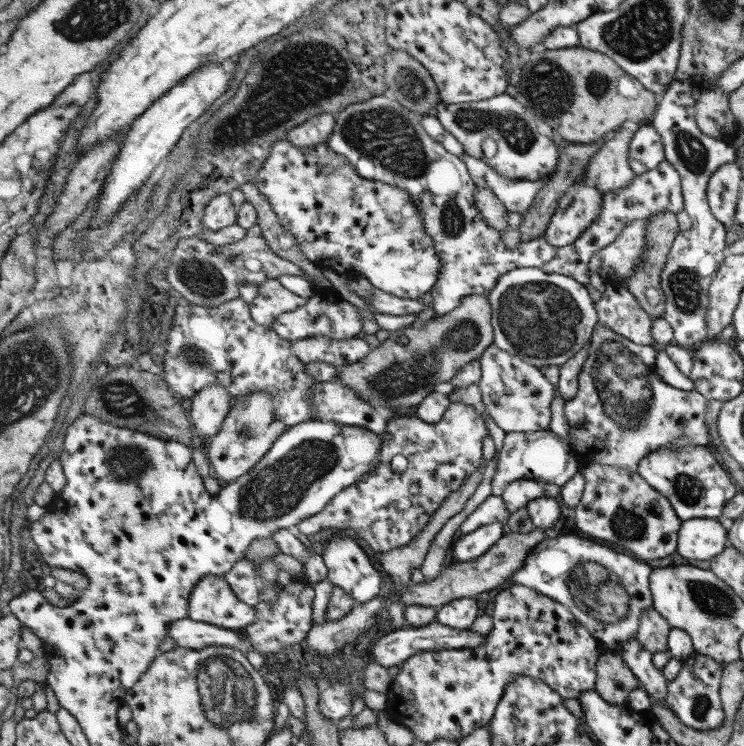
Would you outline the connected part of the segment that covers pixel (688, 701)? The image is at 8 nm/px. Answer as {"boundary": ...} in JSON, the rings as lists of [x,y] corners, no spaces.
{"boundary":[[[693,653],[682,661],[681,670],[666,686],[664,704],[675,718],[693,730],[709,730],[723,724],[725,713],[718,697],[722,667],[706,654]]]}

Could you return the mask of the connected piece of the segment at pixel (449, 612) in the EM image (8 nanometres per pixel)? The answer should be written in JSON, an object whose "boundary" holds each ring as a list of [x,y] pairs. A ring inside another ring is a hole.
{"boundary":[[[466,597],[454,600],[439,609],[436,620],[463,630],[471,628],[477,616],[479,616],[479,602],[474,597]]]}

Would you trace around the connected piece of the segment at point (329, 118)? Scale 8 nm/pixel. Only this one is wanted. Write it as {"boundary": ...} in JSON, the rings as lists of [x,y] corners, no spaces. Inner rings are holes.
{"boundary":[[[333,113],[312,116],[288,132],[288,139],[298,147],[314,147],[327,142],[336,125],[337,116]]]}

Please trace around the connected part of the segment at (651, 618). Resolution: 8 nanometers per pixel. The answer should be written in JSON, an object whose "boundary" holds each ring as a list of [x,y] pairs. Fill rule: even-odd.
{"boundary":[[[653,607],[648,608],[640,617],[637,642],[651,653],[664,650],[669,629],[667,621]]]}

